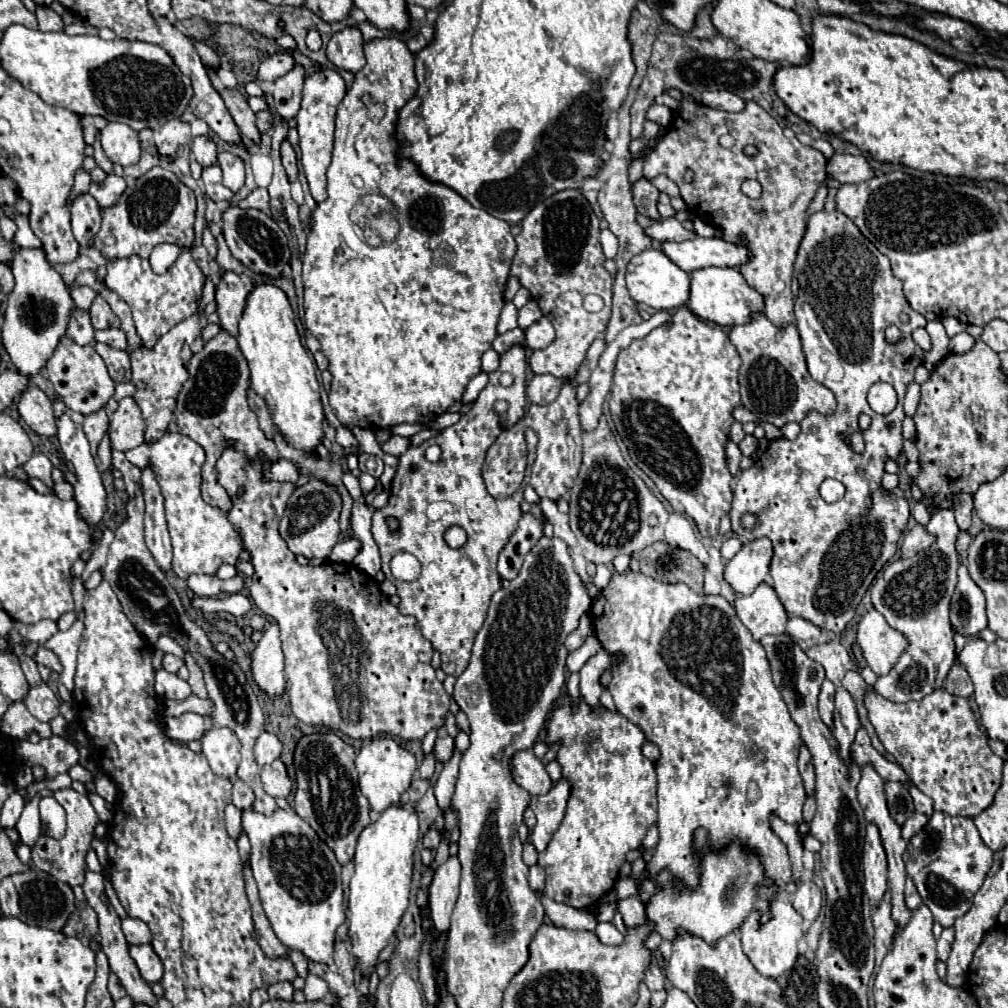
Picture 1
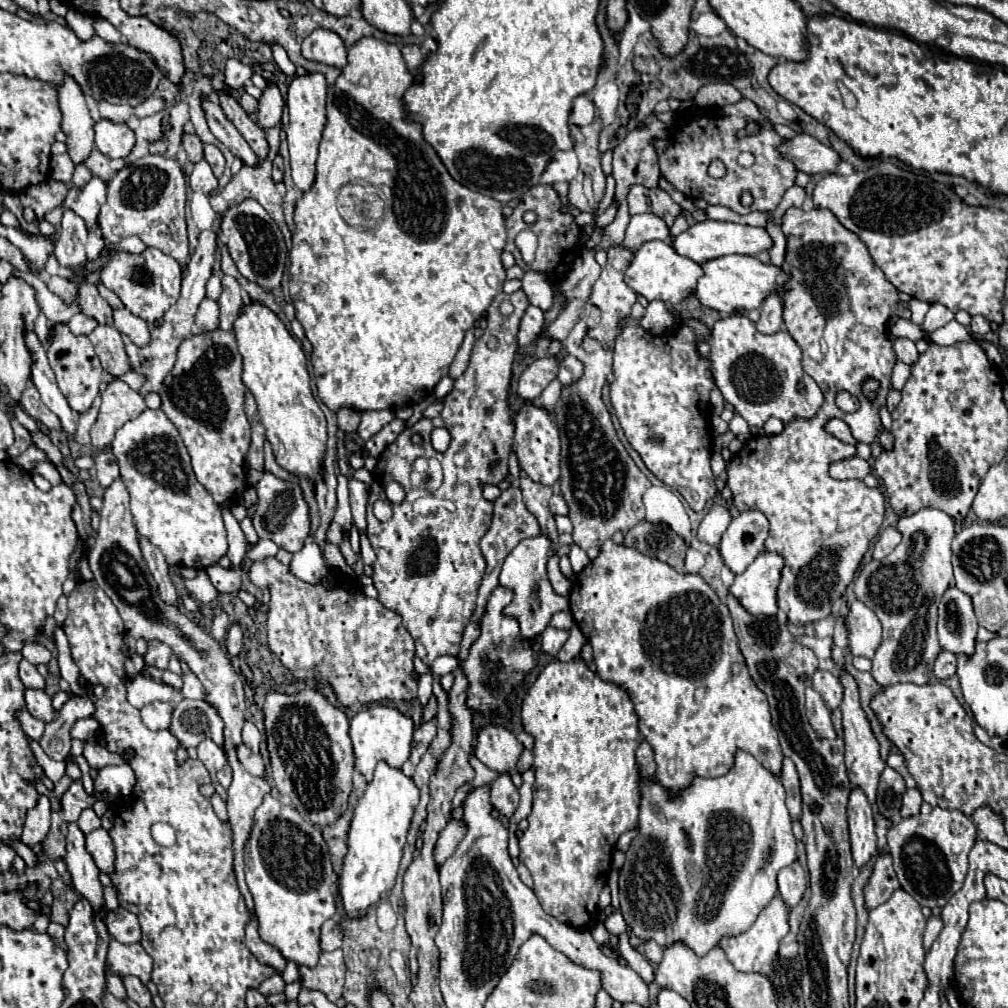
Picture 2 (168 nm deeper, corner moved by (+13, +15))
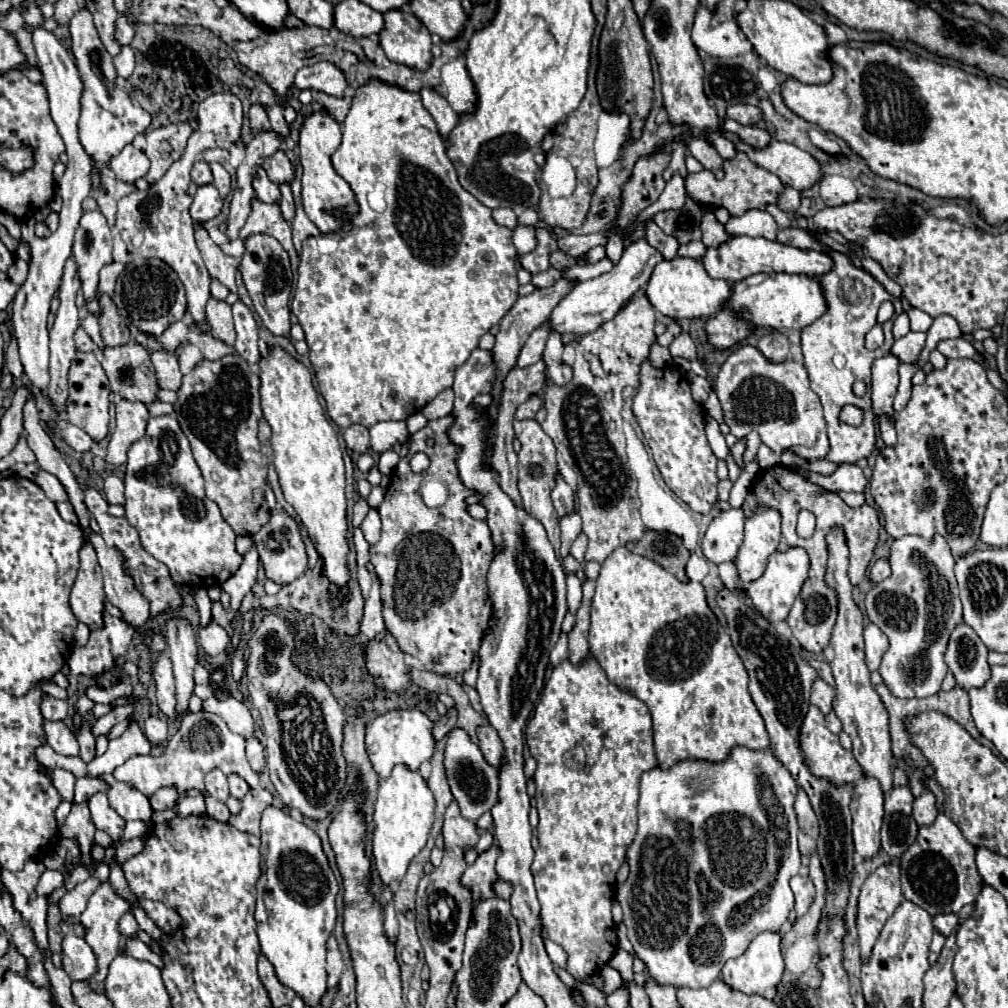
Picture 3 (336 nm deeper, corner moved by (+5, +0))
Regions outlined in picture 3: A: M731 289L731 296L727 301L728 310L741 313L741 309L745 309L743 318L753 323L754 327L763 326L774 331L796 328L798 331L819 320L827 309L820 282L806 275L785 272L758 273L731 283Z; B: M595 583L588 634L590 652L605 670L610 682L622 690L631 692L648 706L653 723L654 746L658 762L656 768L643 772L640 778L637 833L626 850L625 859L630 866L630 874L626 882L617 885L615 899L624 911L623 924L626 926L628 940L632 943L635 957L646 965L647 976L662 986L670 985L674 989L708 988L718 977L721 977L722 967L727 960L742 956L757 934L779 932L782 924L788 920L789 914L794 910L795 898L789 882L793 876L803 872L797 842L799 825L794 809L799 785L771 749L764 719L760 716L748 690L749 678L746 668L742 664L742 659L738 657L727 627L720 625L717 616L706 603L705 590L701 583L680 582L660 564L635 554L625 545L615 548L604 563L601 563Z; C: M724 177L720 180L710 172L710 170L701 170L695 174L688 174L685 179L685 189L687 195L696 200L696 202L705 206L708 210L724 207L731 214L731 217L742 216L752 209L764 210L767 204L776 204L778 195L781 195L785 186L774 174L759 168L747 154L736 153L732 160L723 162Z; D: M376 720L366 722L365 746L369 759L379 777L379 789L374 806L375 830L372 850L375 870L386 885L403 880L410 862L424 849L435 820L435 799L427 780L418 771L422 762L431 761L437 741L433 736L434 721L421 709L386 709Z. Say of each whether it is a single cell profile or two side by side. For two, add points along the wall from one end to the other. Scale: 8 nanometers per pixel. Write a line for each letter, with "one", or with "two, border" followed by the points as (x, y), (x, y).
A: one
B: two, border (770, 749), (734, 745), (728, 754), (717, 762), (687, 758), (667, 768), (657, 766)
C: one
D: two, border (417, 771), (411, 769), (405, 763), (398, 763), (392, 769), (390, 775), (380, 782)

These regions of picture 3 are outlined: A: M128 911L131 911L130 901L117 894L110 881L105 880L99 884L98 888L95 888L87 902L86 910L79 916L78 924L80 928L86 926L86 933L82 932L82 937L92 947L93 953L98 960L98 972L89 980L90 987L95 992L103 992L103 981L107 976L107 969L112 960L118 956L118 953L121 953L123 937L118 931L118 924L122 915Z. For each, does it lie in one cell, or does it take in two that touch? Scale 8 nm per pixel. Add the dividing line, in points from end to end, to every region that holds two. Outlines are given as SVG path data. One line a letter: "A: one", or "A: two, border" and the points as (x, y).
A: one

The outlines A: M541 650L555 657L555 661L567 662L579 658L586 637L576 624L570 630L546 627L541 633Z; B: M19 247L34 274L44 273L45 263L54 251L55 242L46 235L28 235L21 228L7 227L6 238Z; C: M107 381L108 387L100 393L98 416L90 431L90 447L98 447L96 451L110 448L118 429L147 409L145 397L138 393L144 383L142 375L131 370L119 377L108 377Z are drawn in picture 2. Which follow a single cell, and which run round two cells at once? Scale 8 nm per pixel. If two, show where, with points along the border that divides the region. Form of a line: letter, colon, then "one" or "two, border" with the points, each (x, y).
A: two, border (570, 630), (569, 637), (563, 643), (555, 658)
B: one
C: two, border (108, 381), (121, 379), (137, 391)

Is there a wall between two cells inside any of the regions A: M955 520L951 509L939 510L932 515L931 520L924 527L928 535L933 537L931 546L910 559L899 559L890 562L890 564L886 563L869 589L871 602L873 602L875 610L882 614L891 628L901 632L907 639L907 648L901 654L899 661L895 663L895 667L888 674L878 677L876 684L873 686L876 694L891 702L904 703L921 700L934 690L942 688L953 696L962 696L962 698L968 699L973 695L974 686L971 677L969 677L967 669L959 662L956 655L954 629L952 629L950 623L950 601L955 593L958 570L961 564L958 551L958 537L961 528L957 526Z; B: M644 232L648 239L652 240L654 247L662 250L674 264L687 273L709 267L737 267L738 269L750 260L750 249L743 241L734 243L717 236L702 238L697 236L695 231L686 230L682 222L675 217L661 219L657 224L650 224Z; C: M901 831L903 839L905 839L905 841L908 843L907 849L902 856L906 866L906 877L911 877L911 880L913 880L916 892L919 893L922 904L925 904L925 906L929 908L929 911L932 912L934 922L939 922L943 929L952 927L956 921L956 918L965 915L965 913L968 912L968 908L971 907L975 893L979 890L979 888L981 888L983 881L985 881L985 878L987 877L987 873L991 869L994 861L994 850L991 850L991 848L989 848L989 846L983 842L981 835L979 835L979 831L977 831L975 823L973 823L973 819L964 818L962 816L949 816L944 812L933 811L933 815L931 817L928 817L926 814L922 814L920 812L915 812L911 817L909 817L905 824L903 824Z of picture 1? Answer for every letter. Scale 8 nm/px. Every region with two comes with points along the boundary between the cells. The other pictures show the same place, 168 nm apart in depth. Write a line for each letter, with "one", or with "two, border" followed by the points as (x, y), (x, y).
A: two, border (956, 657), (944, 677), (943, 687)
B: two, border (697, 236), (682, 241), (666, 241), (659, 247)
C: two, border (929, 817), (928, 822), (907, 842)

